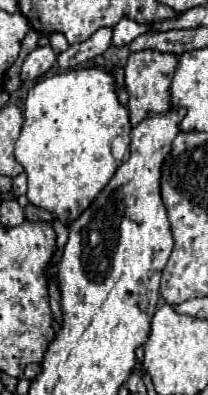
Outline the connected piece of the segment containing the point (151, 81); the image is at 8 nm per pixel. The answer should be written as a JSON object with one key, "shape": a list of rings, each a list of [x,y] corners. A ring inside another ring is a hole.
{"shape":[[[145,49],[129,55],[129,61],[125,65],[125,87],[127,93],[131,95],[127,103],[131,125],[137,125],[149,113],[167,113],[171,109],[171,79],[175,75],[177,63],[179,63],[177,55],[161,53],[153,49]]]}

